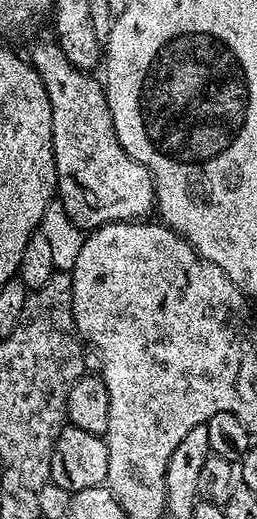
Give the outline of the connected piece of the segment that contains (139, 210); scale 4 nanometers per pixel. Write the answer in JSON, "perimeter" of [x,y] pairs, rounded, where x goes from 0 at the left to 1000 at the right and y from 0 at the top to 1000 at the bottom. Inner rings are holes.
{"perimeter":[[[191,73],[105,100],[128,133],[160,145],[198,197],[198,258],[222,314],[230,399],[319,443],[358,443],[451,424],[545,424],[603,401],[595,339],[479,289],[447,258],[432,212],[389,152],[311,139],[261,119],[261,104]]]}

